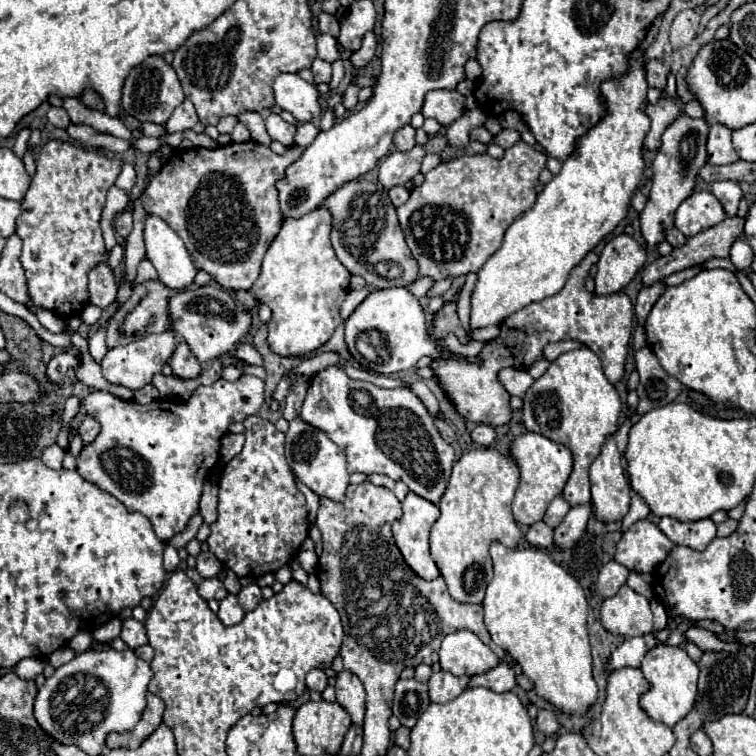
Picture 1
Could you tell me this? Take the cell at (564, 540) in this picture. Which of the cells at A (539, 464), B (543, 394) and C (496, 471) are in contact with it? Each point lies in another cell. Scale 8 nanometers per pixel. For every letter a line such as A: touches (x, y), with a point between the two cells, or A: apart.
A: apart
B: touches (580, 503)
C: apart

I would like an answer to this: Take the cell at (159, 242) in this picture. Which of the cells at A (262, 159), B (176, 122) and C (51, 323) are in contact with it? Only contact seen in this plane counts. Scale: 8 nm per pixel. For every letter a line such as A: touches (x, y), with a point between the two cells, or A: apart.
A: touches (177, 235)
B: apart
C: apart

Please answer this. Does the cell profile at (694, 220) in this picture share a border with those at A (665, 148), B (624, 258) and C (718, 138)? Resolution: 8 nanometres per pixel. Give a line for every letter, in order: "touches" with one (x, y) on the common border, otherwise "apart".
A: touches (679, 205)
B: apart
C: apart

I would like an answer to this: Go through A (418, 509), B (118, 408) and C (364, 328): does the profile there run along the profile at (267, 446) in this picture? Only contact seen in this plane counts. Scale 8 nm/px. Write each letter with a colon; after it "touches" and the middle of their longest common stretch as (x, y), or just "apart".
A: apart
B: touches (250, 415)
C: apart

